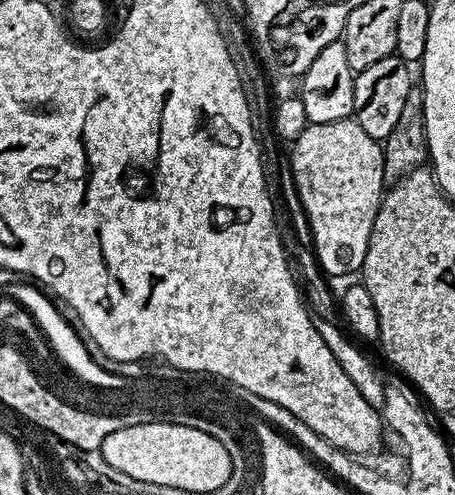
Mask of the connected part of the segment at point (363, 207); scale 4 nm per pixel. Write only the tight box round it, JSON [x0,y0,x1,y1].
[290,119,386,278]

